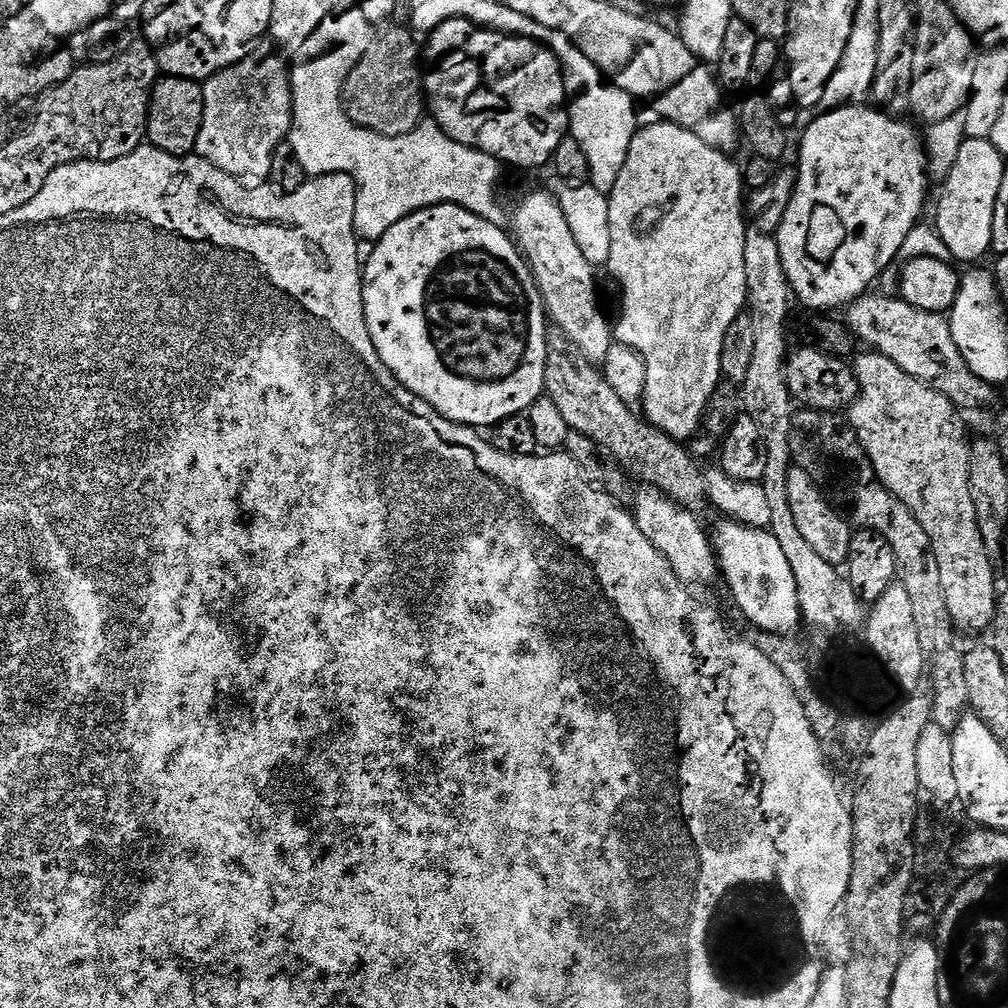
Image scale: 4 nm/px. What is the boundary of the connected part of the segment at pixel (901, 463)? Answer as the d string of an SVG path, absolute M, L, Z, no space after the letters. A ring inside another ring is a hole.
M864 350L864 353L857 360L854 360L854 371L860 382L860 397L853 402L851 408L847 409L846 419L848 423L851 424L852 429L858 434L858 442L862 442L862 446L874 466L876 477L882 482L882 486L886 486L886 490L890 490L890 494L894 494L894 498L901 500L914 514L914 518L918 518L918 522L922 522L922 530L926 530L926 534L930 534L930 542L934 546L934 558L938 558L938 571L942 577L942 594L946 594L946 610L950 610L950 618L952 619L953 625L961 633L987 633L992 627L992 619L996 616L998 587L996 588L996 572L992 569L994 558L989 555L986 546L983 545L981 531L978 528L978 522L975 520L973 499L970 498L968 459L972 453L972 446L970 443L970 435L968 436L968 428L964 425L963 418L960 417L963 416L961 409L957 408L955 404L952 404L947 396L938 394L938 390L934 390L920 380L914 379L910 374L906 374L897 364L890 362L890 358L886 358L883 354L875 350Z

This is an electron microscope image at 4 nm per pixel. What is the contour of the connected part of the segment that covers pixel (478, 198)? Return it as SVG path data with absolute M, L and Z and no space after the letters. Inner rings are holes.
M355 6L345 7L327 16L302 42L302 46L290 60L292 73L292 130L290 143L298 162L302 162L302 170L309 177L325 176L341 172L350 174L356 183L356 209L354 210L354 226L357 237L361 241L375 242L390 230L390 226L398 226L402 218L414 214L423 208L433 208L435 204L457 204L459 208L470 210L491 224L503 225L506 220L504 208L500 205L500 171L502 165L490 154L478 151L477 148L462 146L462 142L454 142L434 122L421 122L410 134L401 136L383 136L365 128L359 128L350 119L341 96L348 76L354 66L366 54L366 50L374 39L374 26L363 17L362 10Z

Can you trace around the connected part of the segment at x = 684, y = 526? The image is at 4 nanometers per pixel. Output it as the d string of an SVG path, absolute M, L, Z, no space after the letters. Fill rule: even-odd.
M640 486L636 492L634 515L638 530L646 534L646 539L652 543L654 550L658 550L668 559L674 574L684 585L708 584L712 579L717 579L716 552L712 549L712 542L706 528L704 532L703 526L696 521L697 513L676 504L671 497L663 494L658 488Z

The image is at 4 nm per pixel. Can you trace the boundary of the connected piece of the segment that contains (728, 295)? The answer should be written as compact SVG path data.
M655 122L649 128L641 127L630 142L630 154L626 154L626 166L622 166L622 174L618 174L618 182L614 182L614 190L607 193L610 210L610 258L607 267L612 268L620 288L624 291L624 305L620 308L620 321L615 321L614 336L617 341L642 354L646 364L646 390L642 401L643 415L653 428L662 430L673 440L688 442L697 431L701 431L704 422L704 411L714 394L714 390L722 382L722 350L724 339L730 326L745 311L748 302L746 286L746 234L749 225L746 223L746 187L741 165L732 161L727 152L714 146L706 146L698 134L686 130L677 124Z

